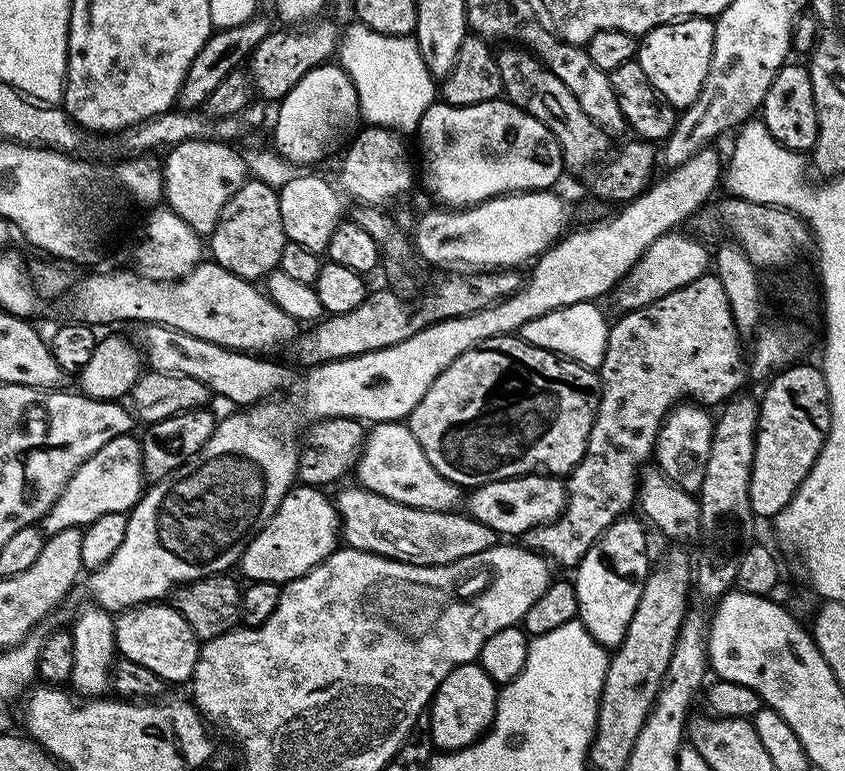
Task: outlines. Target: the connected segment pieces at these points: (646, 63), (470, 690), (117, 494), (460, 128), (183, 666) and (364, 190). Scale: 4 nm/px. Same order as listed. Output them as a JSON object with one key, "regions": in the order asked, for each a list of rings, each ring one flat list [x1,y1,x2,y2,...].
{"regions":[[[689,16,687,20,675,20,662,26,654,26,643,36,638,44,638,61,643,73,649,79,650,85,655,91,677,110,690,107,698,98,702,86,706,82,706,74,710,70,712,51,714,50,714,34,716,33,715,23,703,16]],[[479,663,464,664,453,670,438,686,430,705,430,735,433,745,449,753,475,744,492,723,492,718,496,714,497,695,498,685,488,677]],[[132,434,115,436,98,450,68,479,68,485,50,513,53,529,83,529,104,515,128,514,146,491,142,444]],[[499,98,468,107,457,107,438,100,422,114,416,138,422,150,422,178,425,188,448,208,471,207,494,196,517,191,547,191,564,174,564,156,550,130,526,111,518,110,507,99]],[[168,602,143,603,119,613,115,617,114,648,123,659,138,666,146,666,146,670,154,670,154,674,166,682,188,682,191,681,192,671,200,657,201,641,196,639,194,630,190,630,190,622,182,618,180,611,171,603,166,603]],[[364,126,357,134,340,164,340,184,357,205,384,206,387,200,396,200,411,190,412,156,404,140,401,133,379,126]]]}

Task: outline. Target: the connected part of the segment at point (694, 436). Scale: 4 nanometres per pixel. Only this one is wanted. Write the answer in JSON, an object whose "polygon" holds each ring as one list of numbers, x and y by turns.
{"polygon":[[680,402,660,425,654,451,654,460,661,472,682,490,699,493,706,478,706,462,710,458,714,416,707,407,696,402]]}

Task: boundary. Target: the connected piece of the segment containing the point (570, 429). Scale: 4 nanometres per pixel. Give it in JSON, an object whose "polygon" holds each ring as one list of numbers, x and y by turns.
{"polygon":[[519,335,490,337,454,358,434,378,430,390,406,418,408,428,426,450,430,466,461,489,471,490,495,480,509,480,543,470,548,474,568,474,576,467,592,436,598,407,598,376,576,360,564,359,535,348]]}

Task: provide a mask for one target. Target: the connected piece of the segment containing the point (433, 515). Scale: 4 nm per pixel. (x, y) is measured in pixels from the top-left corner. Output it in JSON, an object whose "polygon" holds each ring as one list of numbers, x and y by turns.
{"polygon":[[344,488,334,496,334,505,340,516,342,540,347,547,362,550,369,557,401,560,404,566,417,564,420,570,458,562,460,558,490,550,498,544,497,532,463,511,435,512,402,506,374,494,369,488]]}

